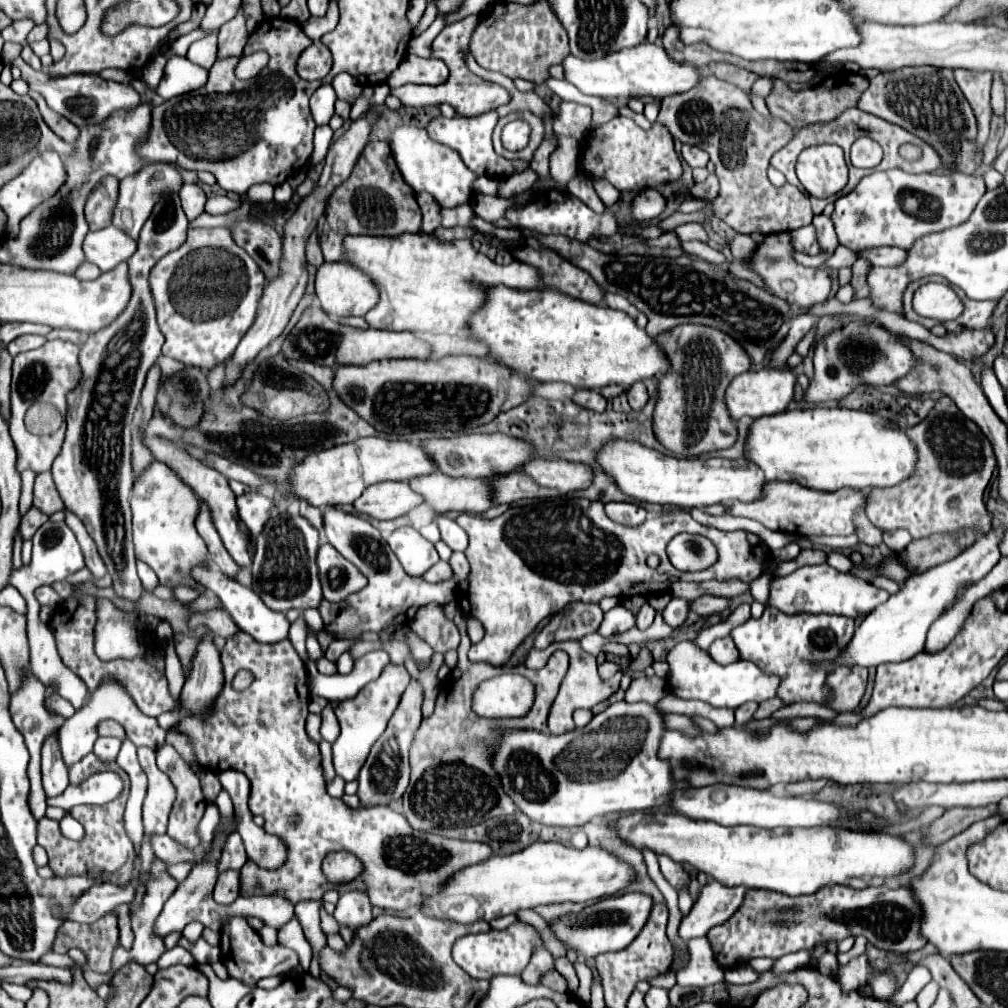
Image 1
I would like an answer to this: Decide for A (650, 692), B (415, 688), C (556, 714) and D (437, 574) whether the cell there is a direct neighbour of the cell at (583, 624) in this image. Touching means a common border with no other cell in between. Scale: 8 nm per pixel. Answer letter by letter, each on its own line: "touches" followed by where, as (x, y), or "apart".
A: apart
B: apart
C: touches (556, 642)
D: apart

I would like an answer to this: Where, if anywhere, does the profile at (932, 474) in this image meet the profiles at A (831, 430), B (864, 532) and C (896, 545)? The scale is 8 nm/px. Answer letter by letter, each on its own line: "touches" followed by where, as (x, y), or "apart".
A: touches (911, 473)
B: touches (872, 522)
C: touches (901, 529)

